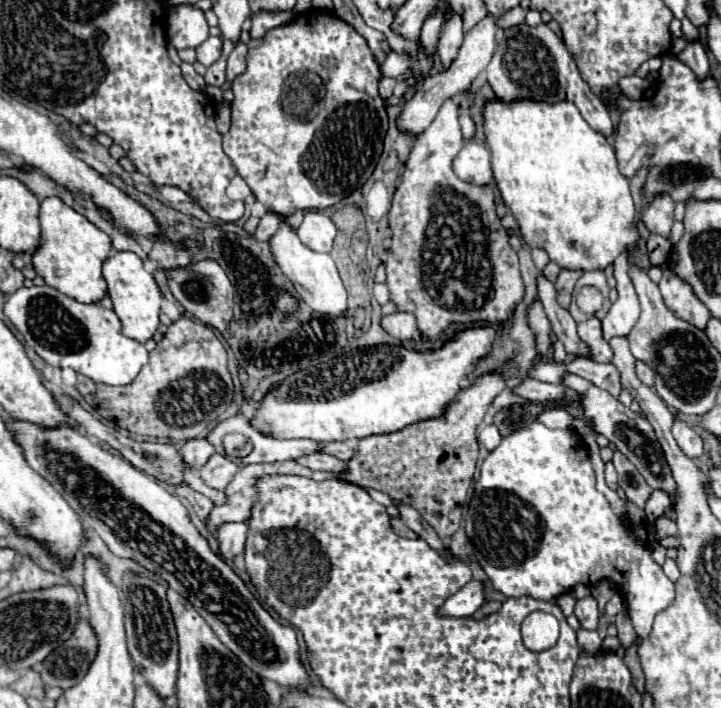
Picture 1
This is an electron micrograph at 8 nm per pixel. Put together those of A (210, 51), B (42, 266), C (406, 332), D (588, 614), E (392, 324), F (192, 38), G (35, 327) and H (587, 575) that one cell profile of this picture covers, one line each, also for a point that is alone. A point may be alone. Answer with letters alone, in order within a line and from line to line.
A
B
C E
D
F
G
H

